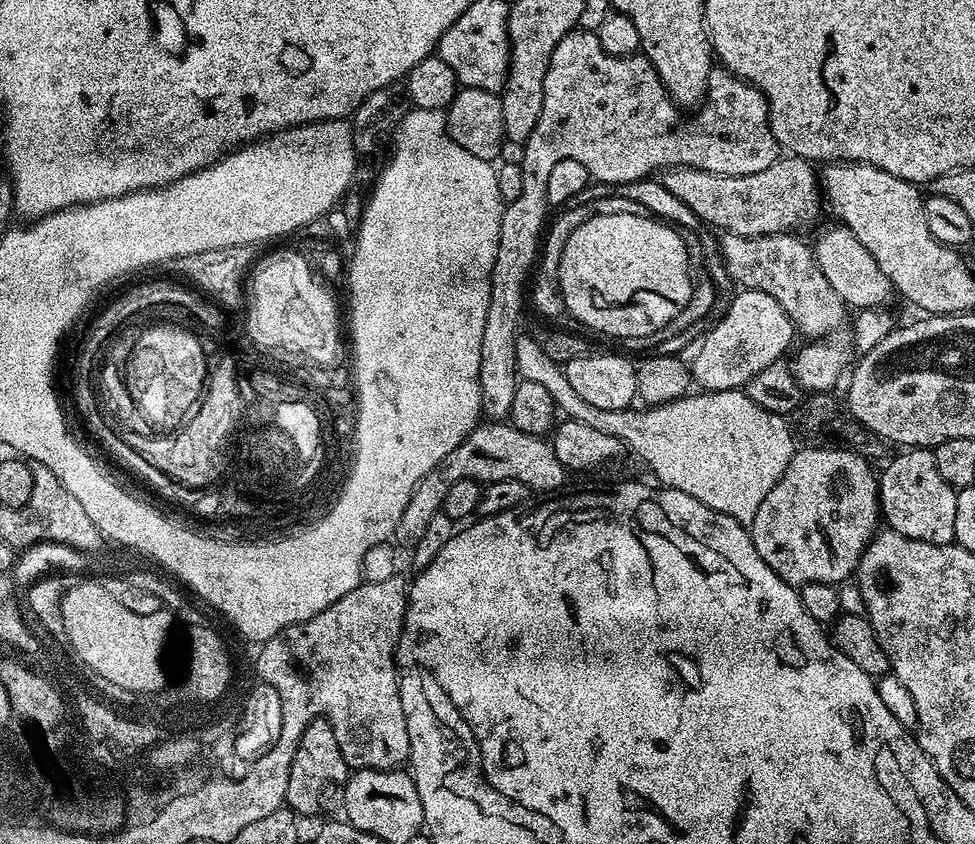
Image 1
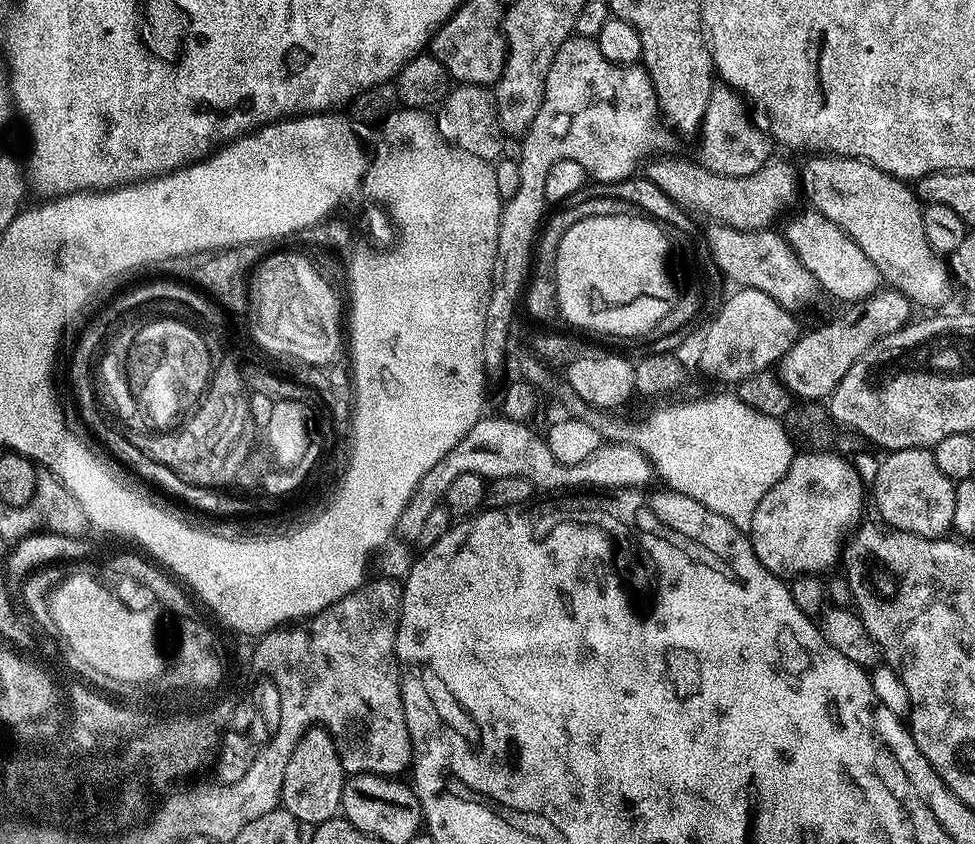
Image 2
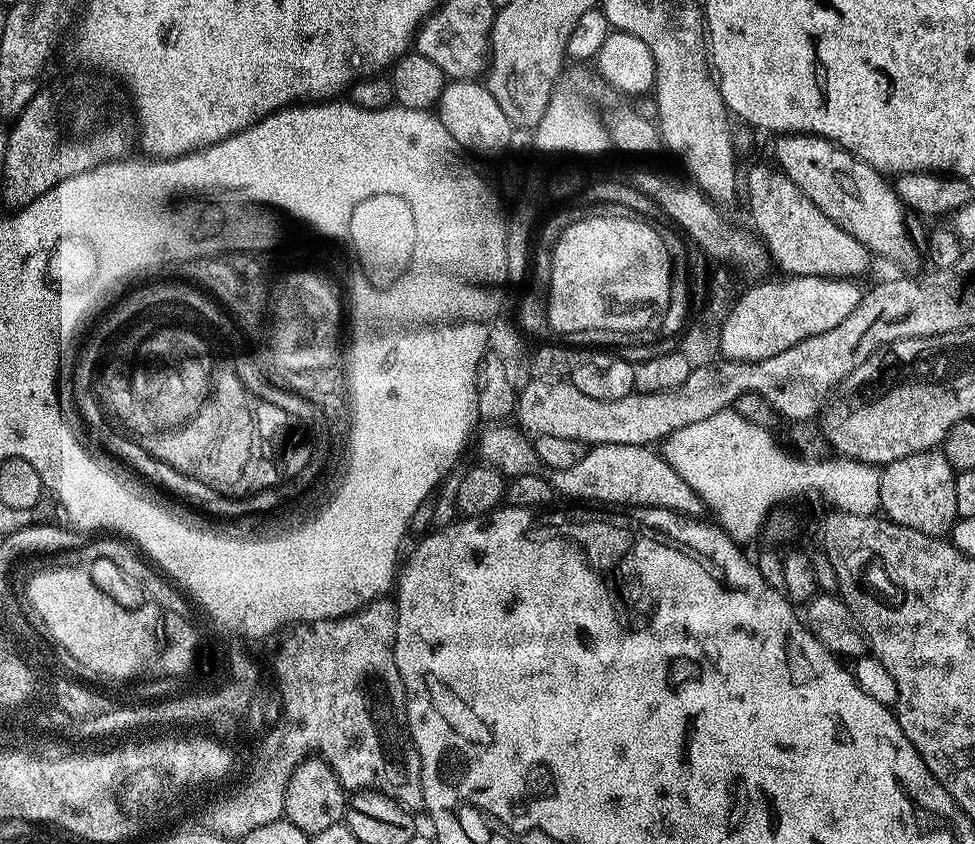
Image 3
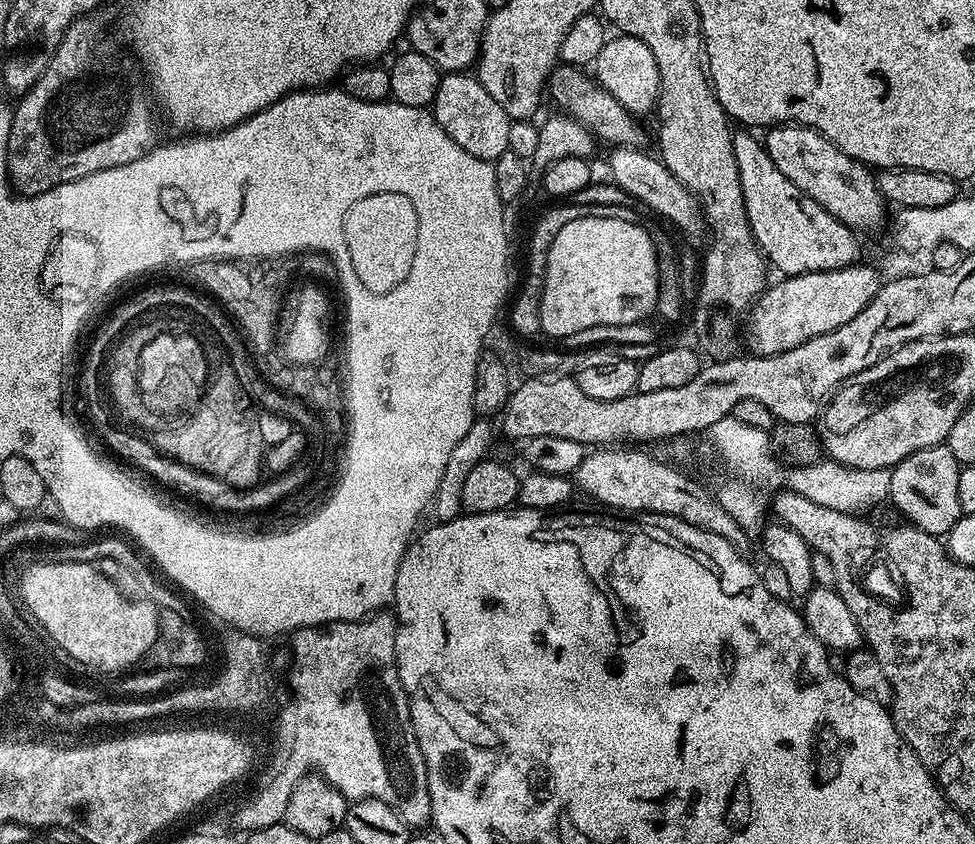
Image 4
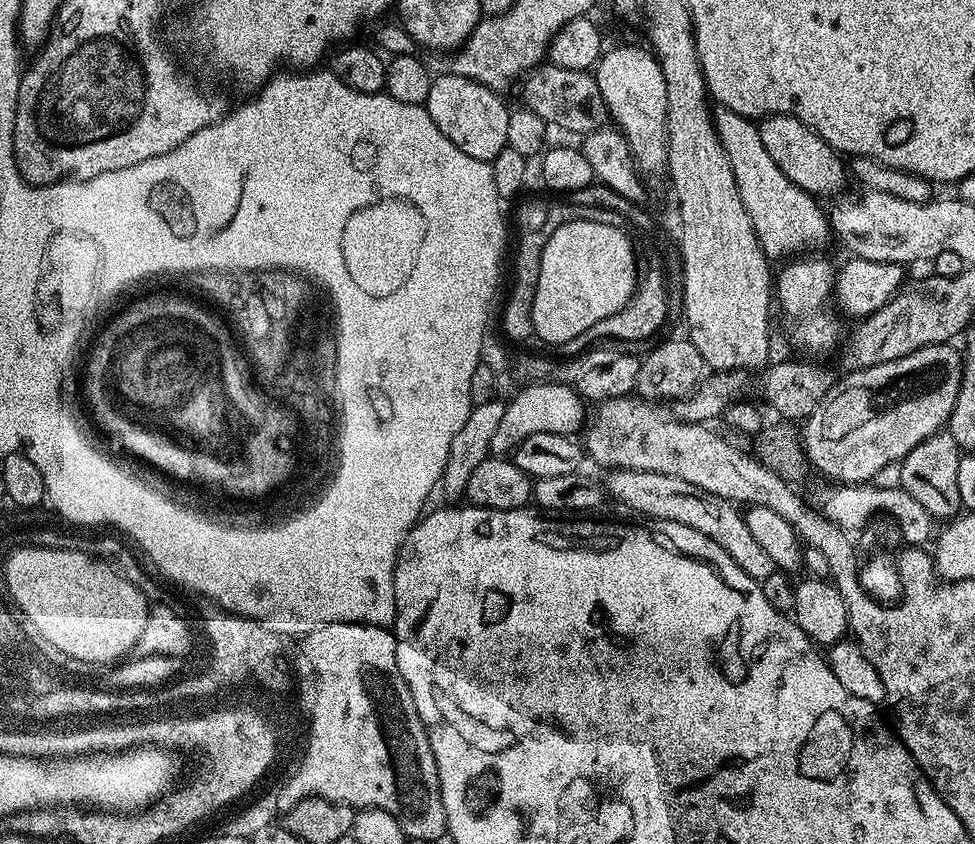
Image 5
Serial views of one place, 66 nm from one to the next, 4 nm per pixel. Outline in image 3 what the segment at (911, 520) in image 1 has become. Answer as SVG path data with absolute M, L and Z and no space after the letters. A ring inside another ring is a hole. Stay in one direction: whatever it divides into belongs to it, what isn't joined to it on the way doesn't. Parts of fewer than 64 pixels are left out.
M943 451L915 452L883 465L879 471L880 508L887 519L933 538L944 538L951 533L952 525L958 519L958 506L954 499L956 473L952 471Z

